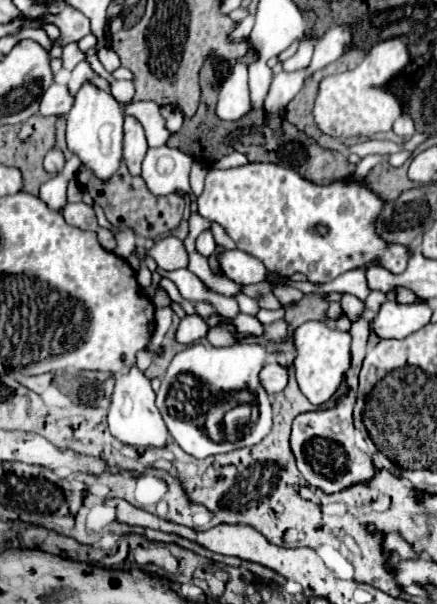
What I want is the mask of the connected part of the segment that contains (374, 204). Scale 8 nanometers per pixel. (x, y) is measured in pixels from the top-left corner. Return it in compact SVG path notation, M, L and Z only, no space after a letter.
M247 163L231 169L209 169L205 189L197 197L199 215L219 223L237 243L237 249L261 259L267 271L277 271L285 277L303 273L311 283L325 283L341 273L371 263L381 263L391 273L405 271L409 249L399 243L389 243L377 233L377 219L383 213L383 205L383 199L377 197L365 181L343 179L319 187L301 177L295 168L279 163Z

